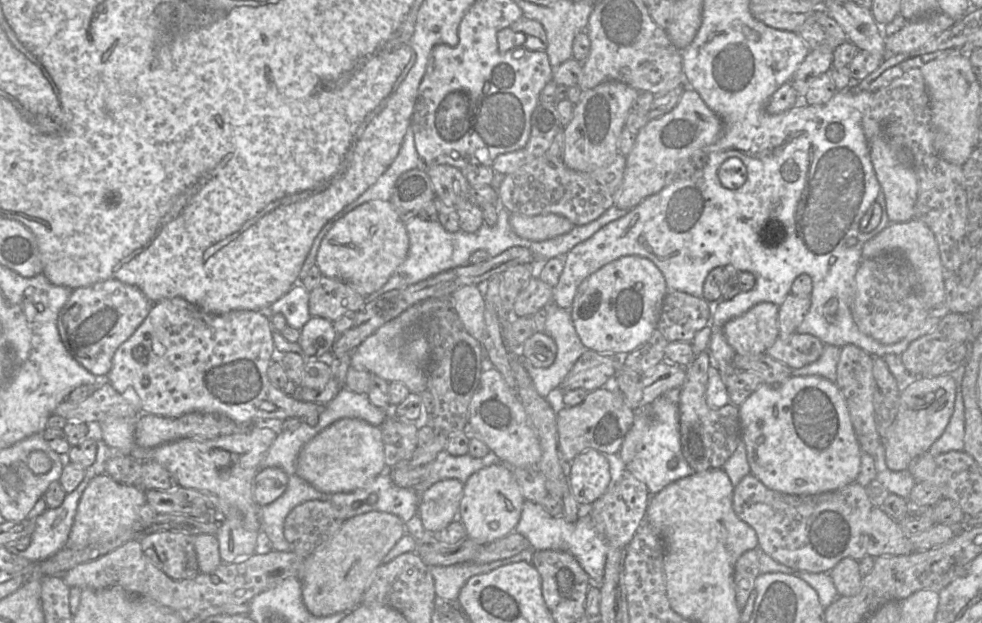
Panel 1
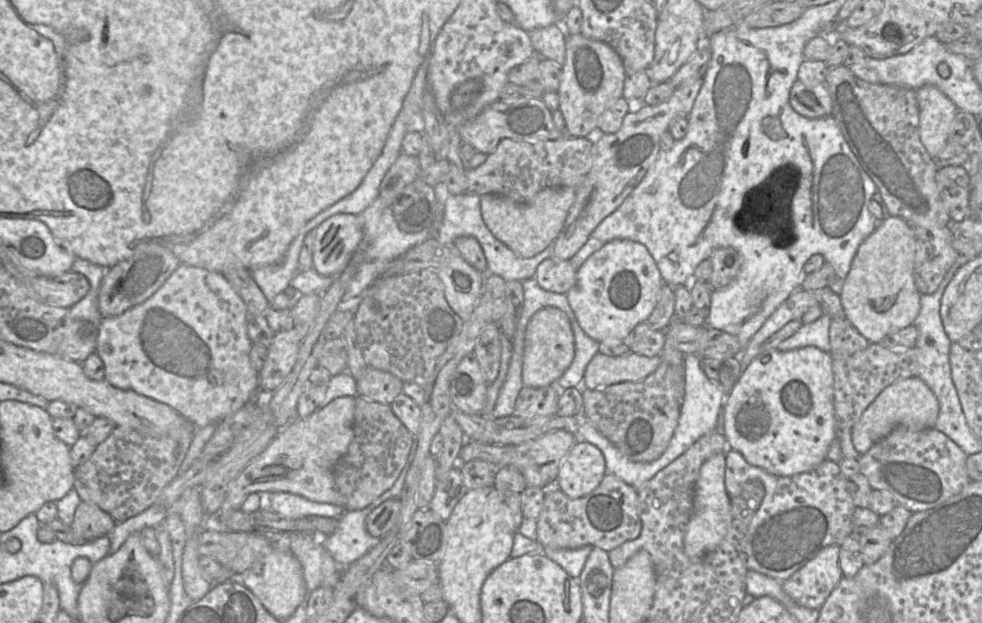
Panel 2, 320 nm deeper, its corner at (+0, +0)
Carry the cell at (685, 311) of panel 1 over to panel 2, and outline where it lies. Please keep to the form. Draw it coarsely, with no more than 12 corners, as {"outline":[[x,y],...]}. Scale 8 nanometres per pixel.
{"outline":[[666,336],[637,382],[583,389],[582,416],[625,457],[658,459],[678,425],[684,354]]}

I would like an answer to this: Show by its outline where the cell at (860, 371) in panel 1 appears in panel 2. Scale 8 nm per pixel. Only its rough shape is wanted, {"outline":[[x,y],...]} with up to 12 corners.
{"outline":[[832,318],[831,356],[849,356],[870,342],[846,318]]}

